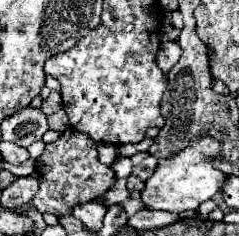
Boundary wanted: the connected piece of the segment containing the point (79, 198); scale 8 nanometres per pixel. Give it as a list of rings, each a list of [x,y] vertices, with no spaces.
[[[66,129],[54,143],[48,143],[44,153],[36,161],[36,171],[40,173],[40,189],[32,199],[32,205],[40,213],[52,213],[56,217],[72,213],[80,203],[94,201],[102,197],[114,185],[114,171],[98,161],[96,141],[86,133]]]

